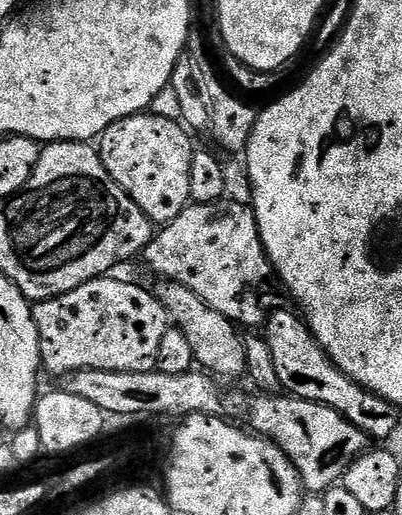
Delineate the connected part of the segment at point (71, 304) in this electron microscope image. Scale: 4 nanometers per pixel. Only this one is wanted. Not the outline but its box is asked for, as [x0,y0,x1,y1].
[33,276,171,376]

